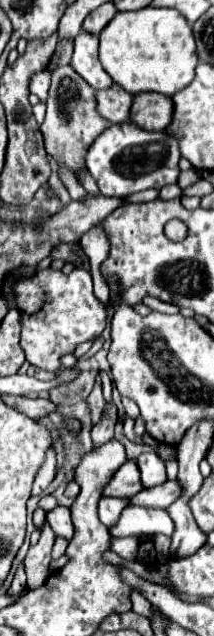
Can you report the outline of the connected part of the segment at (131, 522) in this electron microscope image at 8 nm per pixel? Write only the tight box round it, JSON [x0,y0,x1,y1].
[109,505,174,543]

